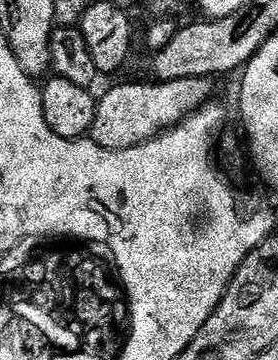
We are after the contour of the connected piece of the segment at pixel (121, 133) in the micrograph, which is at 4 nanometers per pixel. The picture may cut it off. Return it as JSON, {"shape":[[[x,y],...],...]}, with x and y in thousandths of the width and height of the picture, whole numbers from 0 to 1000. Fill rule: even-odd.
{"shape":[[[737,214],[540,233],[507,236],[486,225],[464,236],[414,236],[374,269],[360,267],[342,294],[324,392],[349,397],[349,408],[406,419],[493,408],[647,347],[691,314],[705,314],[763,278],[763,228]]]}

